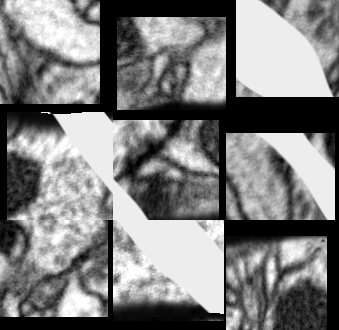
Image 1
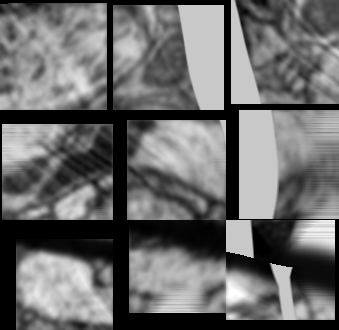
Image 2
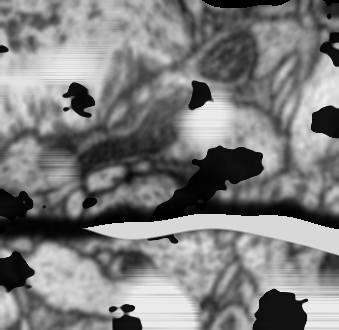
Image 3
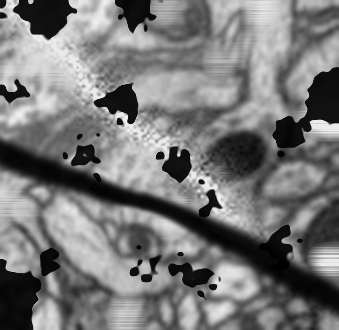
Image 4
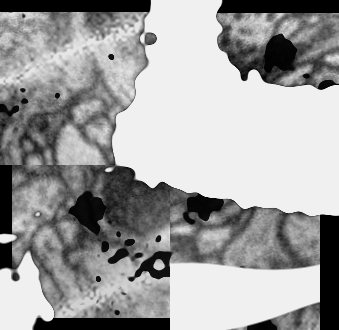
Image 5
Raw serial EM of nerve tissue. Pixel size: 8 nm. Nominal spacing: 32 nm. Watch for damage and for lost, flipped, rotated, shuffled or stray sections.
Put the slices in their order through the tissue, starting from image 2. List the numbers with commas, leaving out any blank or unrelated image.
2, 3, 4, 1, 5

